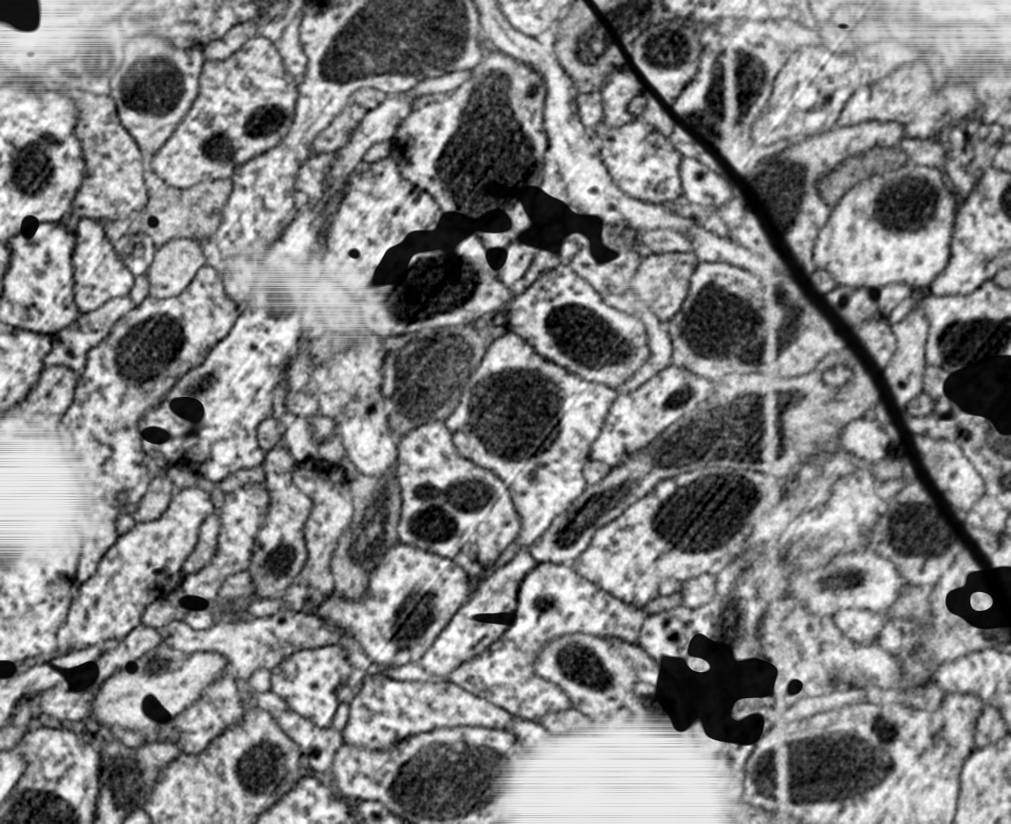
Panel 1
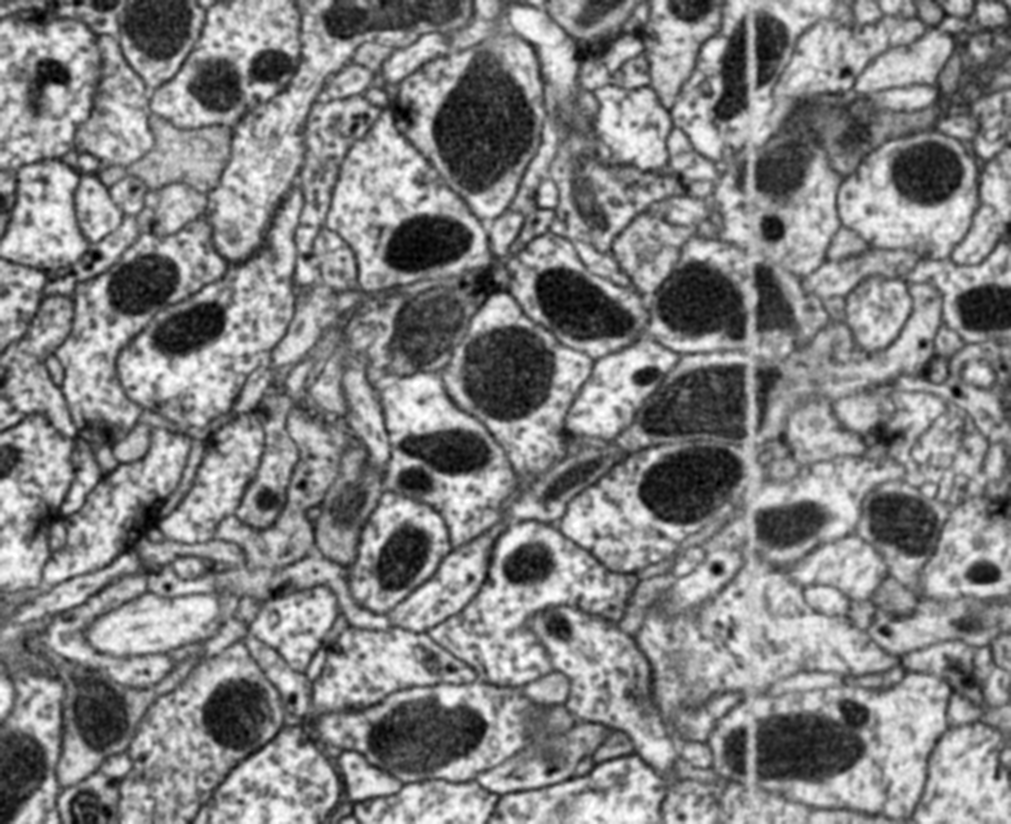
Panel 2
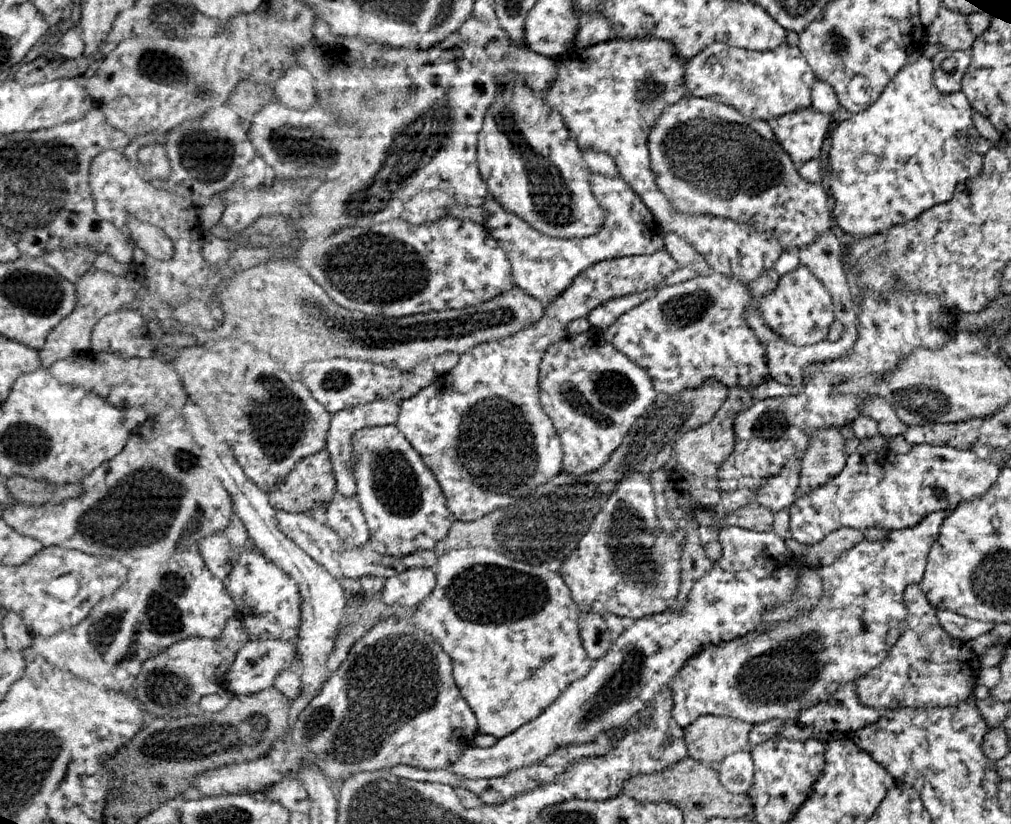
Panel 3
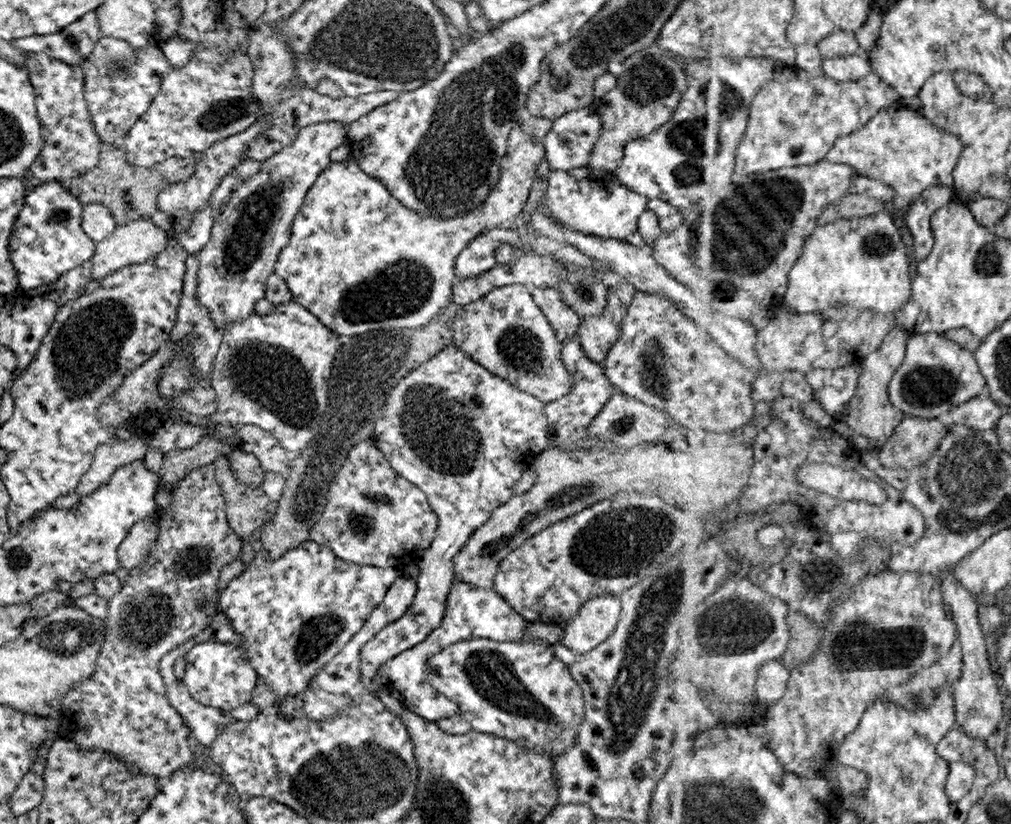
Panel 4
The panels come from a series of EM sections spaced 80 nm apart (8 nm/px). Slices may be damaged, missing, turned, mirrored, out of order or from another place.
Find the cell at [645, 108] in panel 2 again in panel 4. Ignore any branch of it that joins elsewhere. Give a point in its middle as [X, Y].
[591, 200]

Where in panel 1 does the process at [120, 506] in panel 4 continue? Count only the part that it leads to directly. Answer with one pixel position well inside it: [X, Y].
[142, 568]

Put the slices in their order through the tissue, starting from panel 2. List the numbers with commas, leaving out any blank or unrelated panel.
2, 1, 3, 4

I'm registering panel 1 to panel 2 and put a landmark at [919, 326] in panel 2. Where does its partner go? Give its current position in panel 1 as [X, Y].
[902, 363]

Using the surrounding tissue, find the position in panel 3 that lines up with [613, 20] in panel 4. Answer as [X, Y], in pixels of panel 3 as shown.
[180, 754]

